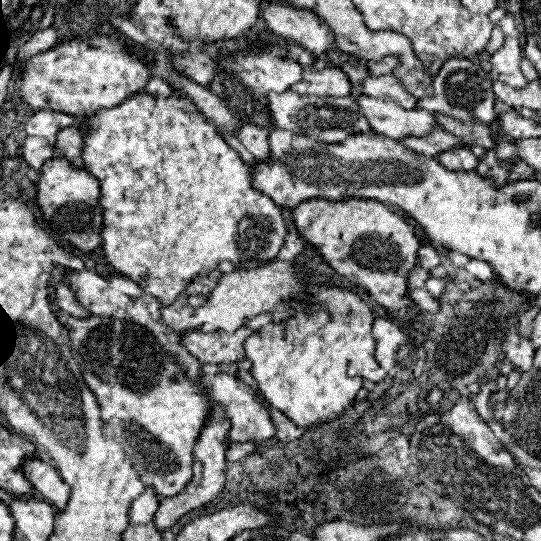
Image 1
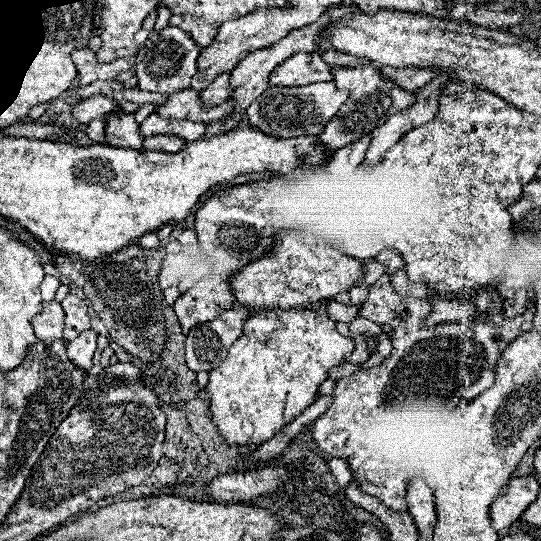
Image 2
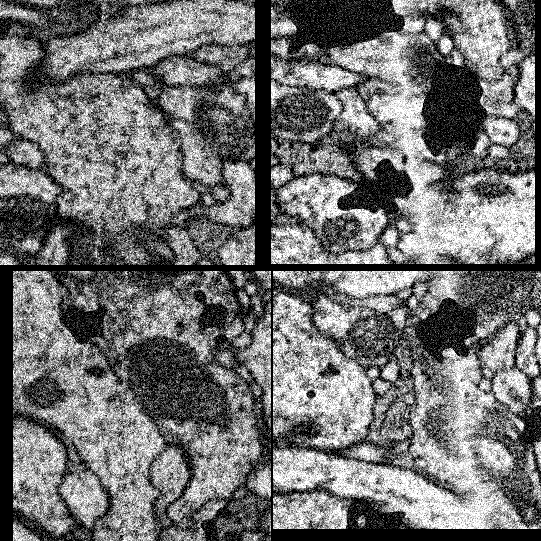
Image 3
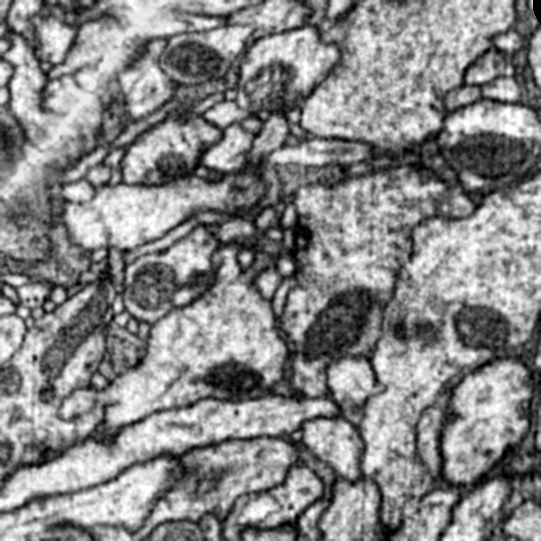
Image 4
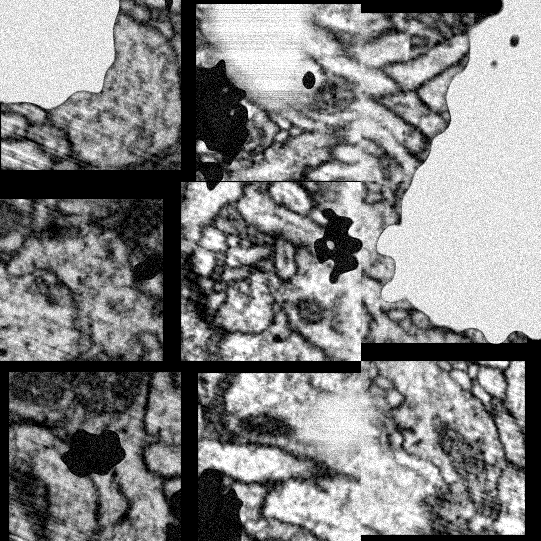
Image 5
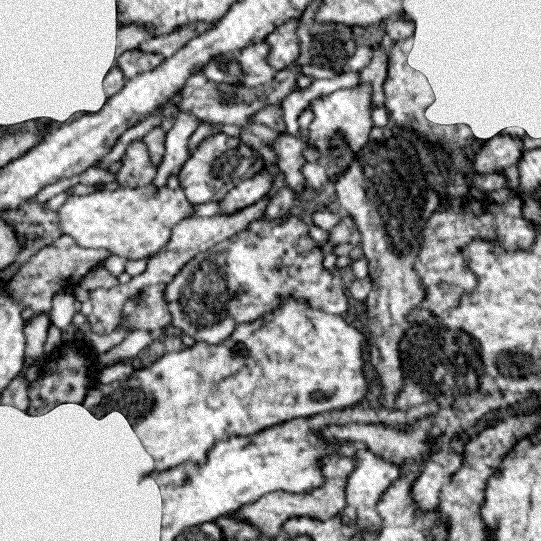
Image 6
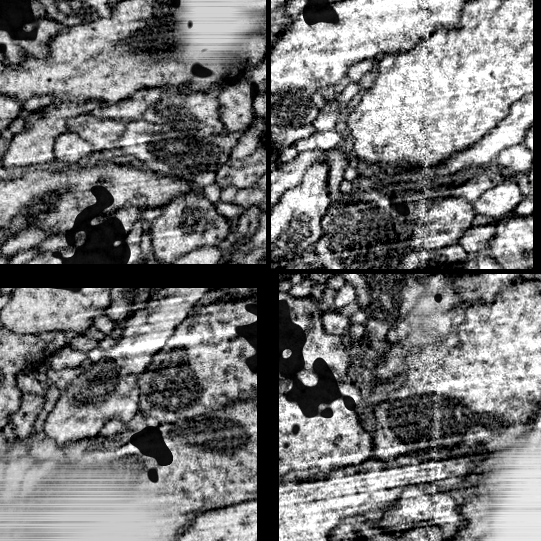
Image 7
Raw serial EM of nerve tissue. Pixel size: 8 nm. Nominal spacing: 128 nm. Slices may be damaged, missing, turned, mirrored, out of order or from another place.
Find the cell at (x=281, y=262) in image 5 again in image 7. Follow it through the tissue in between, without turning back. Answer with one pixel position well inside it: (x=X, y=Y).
(x=249, y=222)

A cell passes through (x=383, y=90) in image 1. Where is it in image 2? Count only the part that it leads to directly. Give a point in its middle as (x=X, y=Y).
(x=218, y=92)

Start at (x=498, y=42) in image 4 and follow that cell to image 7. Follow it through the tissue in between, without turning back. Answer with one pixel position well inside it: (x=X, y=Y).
(x=519, y=158)

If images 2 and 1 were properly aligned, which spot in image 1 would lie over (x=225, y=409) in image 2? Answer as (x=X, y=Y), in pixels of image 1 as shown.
(x=351, y=415)

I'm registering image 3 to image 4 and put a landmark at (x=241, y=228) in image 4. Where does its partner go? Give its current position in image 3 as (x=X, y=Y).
(x=277, y=279)

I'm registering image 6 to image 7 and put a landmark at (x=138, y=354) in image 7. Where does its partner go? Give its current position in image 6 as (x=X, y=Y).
(x=175, y=270)

